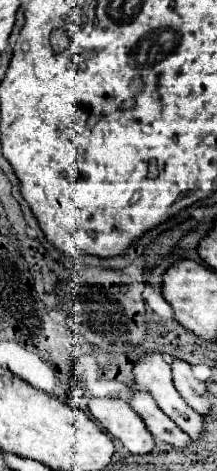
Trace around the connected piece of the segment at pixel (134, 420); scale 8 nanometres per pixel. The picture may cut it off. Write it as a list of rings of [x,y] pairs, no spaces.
[[[94,396],[88,402],[88,410],[98,420],[98,424],[116,440],[120,440],[132,454],[148,454],[154,450],[156,442],[152,434],[146,430],[146,424],[126,400]]]

